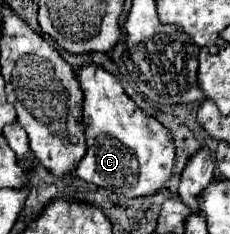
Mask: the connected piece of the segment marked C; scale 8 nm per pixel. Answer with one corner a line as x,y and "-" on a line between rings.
84,64
76,72
84,102
82,124
86,128
86,154
74,174
86,182
106,188
118,196
152,196
172,176
174,142
170,132
146,116
124,92
120,80
98,64

